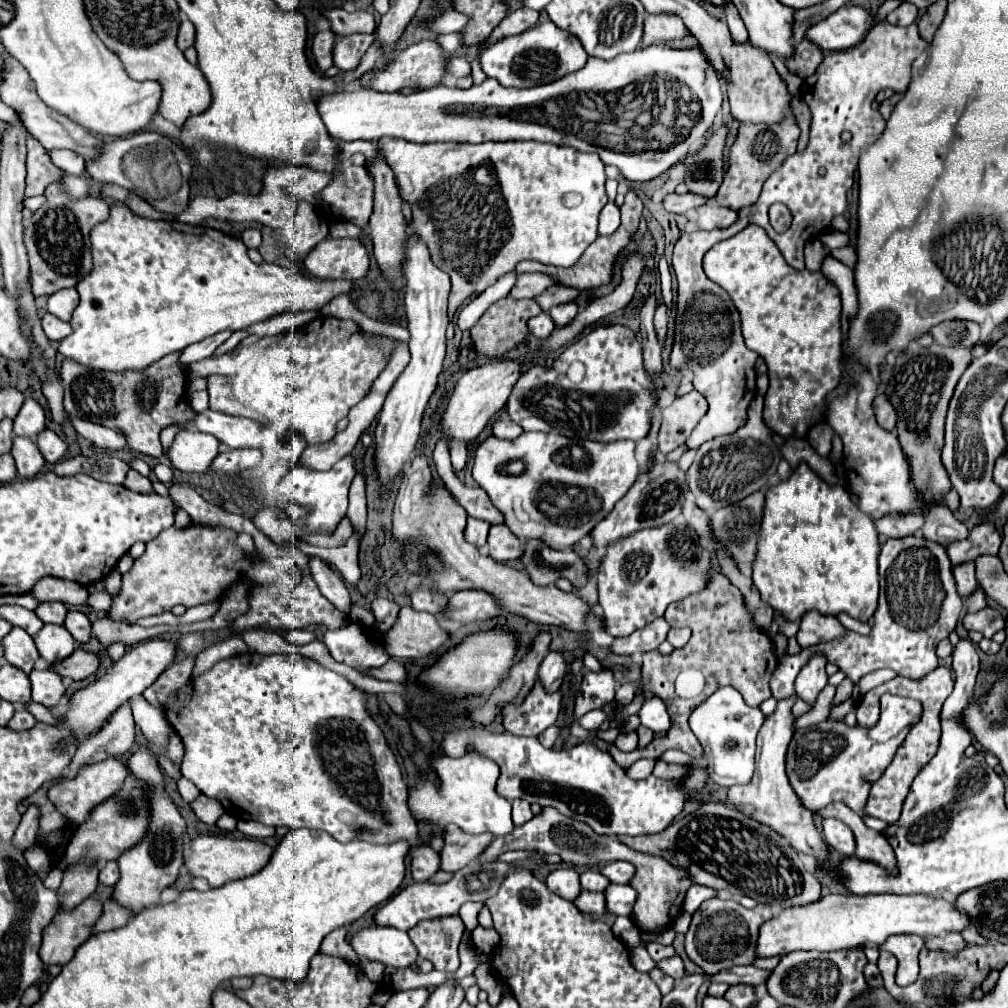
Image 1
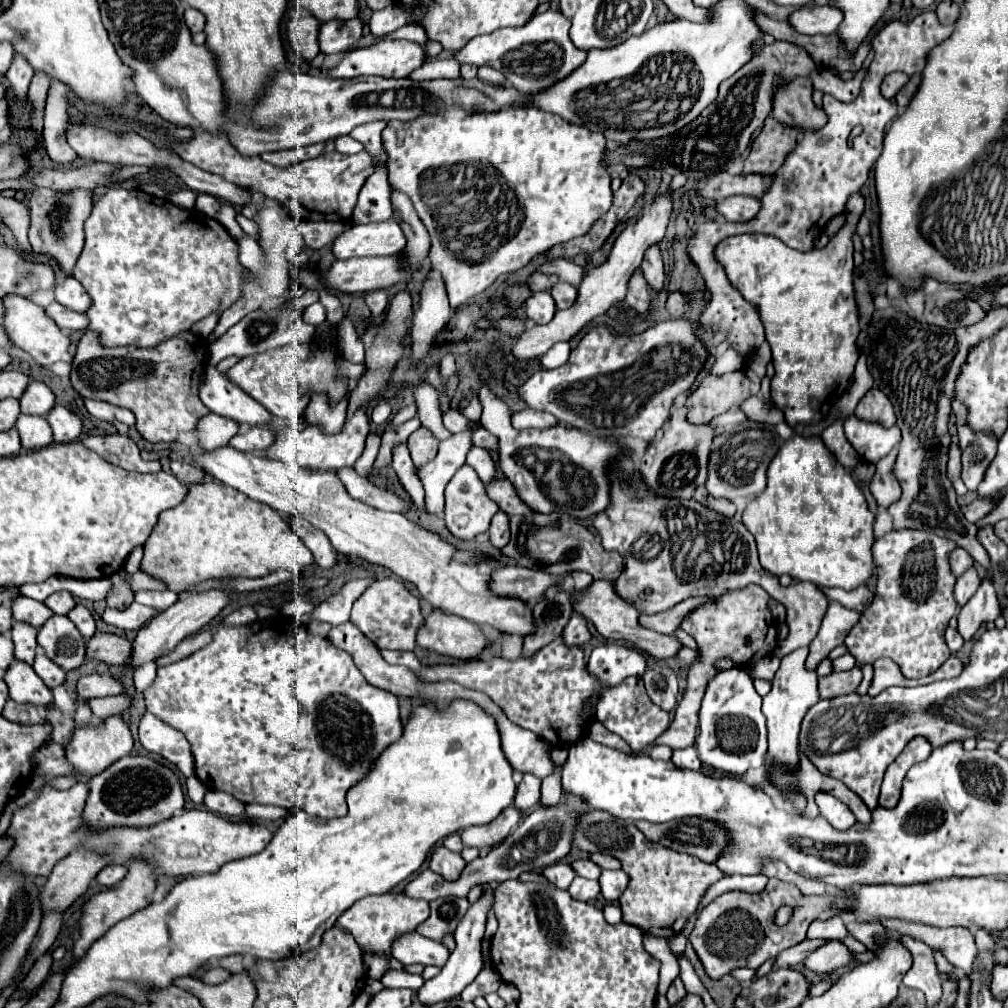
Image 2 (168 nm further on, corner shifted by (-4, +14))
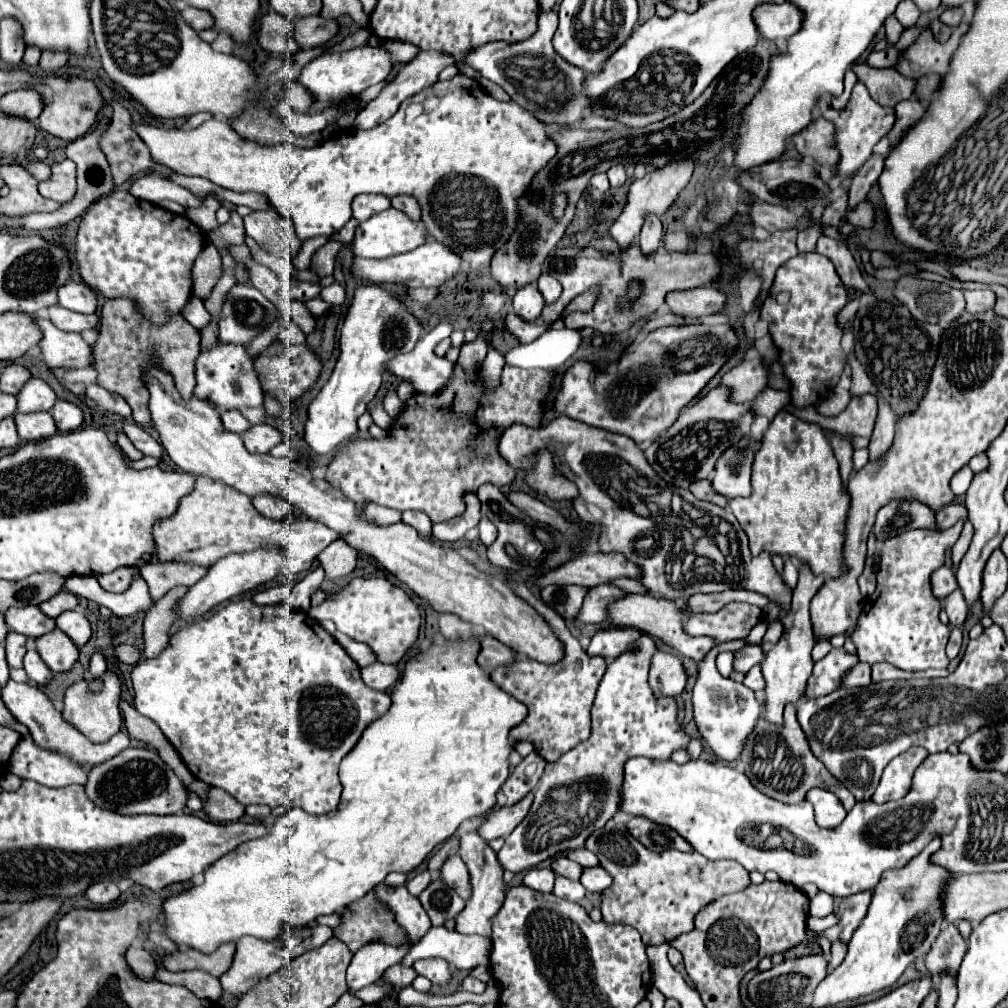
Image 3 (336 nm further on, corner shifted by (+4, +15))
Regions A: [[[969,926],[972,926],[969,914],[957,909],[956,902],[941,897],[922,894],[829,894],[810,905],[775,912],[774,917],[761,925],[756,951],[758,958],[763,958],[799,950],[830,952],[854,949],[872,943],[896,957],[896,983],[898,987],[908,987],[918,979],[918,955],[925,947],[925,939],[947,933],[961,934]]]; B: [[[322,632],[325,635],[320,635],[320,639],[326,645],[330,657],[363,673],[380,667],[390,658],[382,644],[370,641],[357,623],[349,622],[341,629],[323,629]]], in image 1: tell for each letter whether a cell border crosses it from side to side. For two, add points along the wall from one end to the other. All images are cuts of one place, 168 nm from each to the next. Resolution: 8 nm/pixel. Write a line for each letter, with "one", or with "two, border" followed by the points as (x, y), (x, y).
A: two, border (924, 939), (916, 934), (897, 933), (892, 934), (879, 947)
B: one

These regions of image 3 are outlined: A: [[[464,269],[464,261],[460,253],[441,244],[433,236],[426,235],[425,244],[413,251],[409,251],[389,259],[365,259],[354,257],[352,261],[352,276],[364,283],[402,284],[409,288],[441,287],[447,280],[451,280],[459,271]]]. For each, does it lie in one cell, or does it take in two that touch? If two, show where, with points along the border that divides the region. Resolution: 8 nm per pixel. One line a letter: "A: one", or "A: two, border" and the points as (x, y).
A: one

